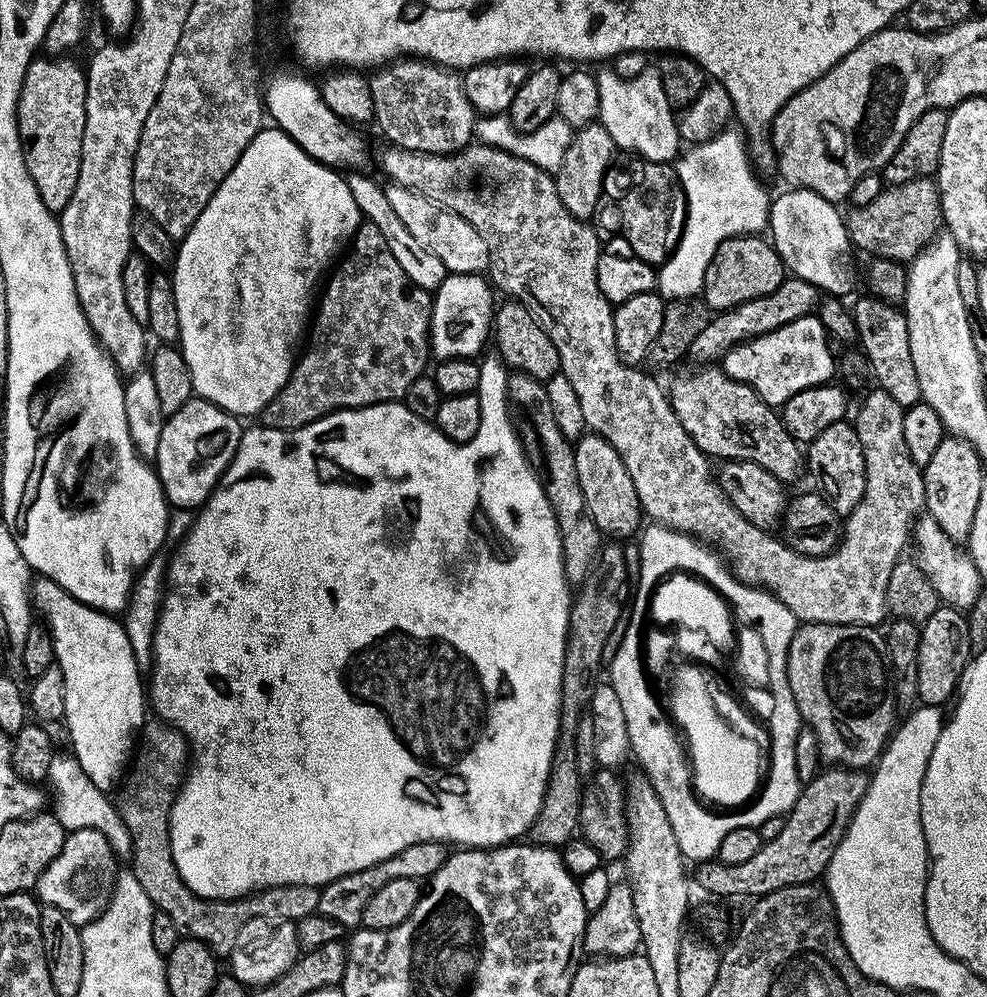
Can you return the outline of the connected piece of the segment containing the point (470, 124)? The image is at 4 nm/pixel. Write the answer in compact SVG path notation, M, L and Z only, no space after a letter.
M397 58L377 67L368 76L370 94L374 98L374 124L384 131L389 145L403 148L406 152L424 154L452 154L452 144L462 138L474 138L478 113L466 98L464 81L459 71L433 64L419 58Z

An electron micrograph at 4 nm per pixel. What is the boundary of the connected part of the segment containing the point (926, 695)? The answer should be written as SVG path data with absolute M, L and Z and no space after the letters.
M940 606L934 614L920 625L920 645L918 646L918 682L916 695L921 705L944 706L957 695L960 675L964 673L970 659L968 639L968 618L961 609Z

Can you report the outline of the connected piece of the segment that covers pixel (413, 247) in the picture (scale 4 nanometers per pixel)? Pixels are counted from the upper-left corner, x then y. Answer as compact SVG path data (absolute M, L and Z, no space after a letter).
M352 170L346 176L348 189L360 208L361 217L367 223L378 226L382 238L386 238L386 246L390 254L394 254L394 258L398 258L398 266L406 270L406 278L410 278L410 282L414 282L414 286L418 286L422 291L429 294L435 293L436 289L442 286L446 275L442 258L430 254L430 250L426 250L426 246L422 246L422 242L418 242L418 238L414 238L414 234L406 230L406 226L402 226L402 218L394 214L394 206L390 206L387 191L383 187L379 188L370 177L363 176L364 174L363 171Z

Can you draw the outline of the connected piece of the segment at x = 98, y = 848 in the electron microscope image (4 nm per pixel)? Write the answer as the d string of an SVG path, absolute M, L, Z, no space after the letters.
M79 829L77 832L69 832L65 835L58 858L54 858L54 862L42 870L34 889L35 895L41 905L62 910L62 914L66 914L66 918L70 918L70 922L77 926L88 924L100 917L112 895L112 864L112 850L98 830Z

